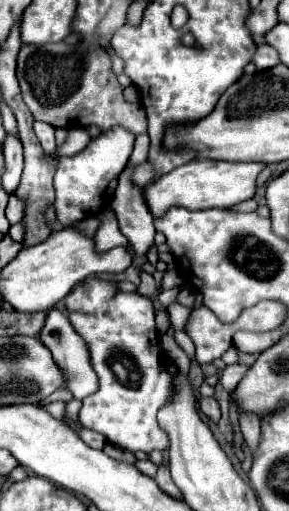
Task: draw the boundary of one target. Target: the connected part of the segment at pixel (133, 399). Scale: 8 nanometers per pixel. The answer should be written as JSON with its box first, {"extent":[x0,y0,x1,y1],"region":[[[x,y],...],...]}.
{"extent":[67,293,171,451],"region":[[[117,293],[113,307],[103,317],[87,313],[67,313],[75,331],[89,347],[91,365],[99,377],[99,389],[83,399],[79,423],[107,437],[111,445],[137,451],[165,451],[169,439],[157,423],[157,411],[171,395],[171,375],[161,371],[161,341],[155,329],[151,301],[139,293]]]}

